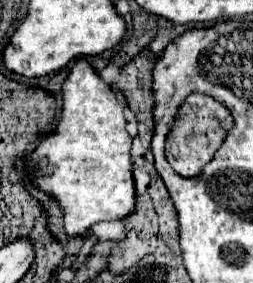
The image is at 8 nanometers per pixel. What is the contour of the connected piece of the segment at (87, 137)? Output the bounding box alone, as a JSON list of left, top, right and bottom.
[28,59,136,235]

